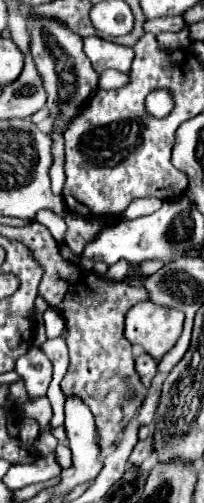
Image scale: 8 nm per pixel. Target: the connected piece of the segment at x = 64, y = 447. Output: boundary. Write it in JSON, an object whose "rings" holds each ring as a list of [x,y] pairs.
{"rings":[[[68,439],[63,442],[58,442],[58,445],[55,449],[55,453],[56,459],[63,469],[72,466],[72,455],[69,448]]]}

